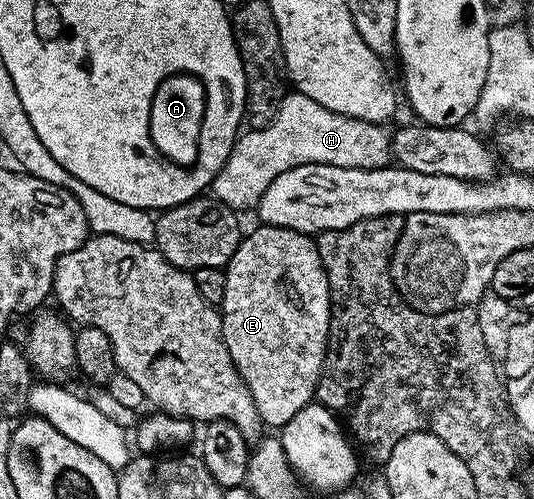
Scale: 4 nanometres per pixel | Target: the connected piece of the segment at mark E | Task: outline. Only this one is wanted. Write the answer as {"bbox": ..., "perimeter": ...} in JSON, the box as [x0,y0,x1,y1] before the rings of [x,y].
{"bbox":[220,224,330,428],"perimeter":[[[258,224],[255,227],[251,234],[249,231],[243,237],[242,243],[238,245],[236,252],[232,256],[232,260],[224,268],[226,271],[226,287],[224,288],[224,300],[220,307],[222,339],[232,356],[232,360],[236,364],[236,368],[240,372],[240,376],[244,380],[244,384],[252,392],[252,400],[256,400],[256,408],[260,412],[263,423],[267,427],[276,426],[276,428],[283,428],[302,408],[313,403],[316,398],[318,377],[321,376],[326,365],[328,343],[330,341],[330,284],[324,264],[320,260],[318,243],[311,235],[301,234],[295,230],[280,228],[279,226],[263,226]]]}

